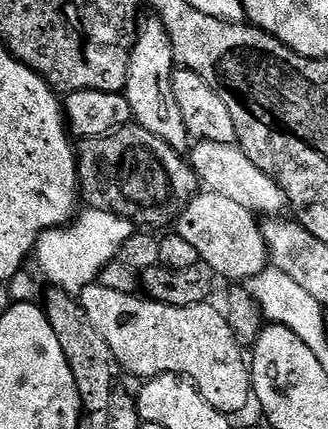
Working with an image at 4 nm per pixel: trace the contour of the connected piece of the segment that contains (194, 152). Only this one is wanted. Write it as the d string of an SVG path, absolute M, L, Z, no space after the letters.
M199 140L189 149L188 159L199 181L209 191L244 206L262 218L278 218L285 213L282 211L287 211L288 201L281 186L271 176L264 174L264 170L260 170L260 166L256 166L256 162L252 162L252 158L248 158L248 154L234 144Z

